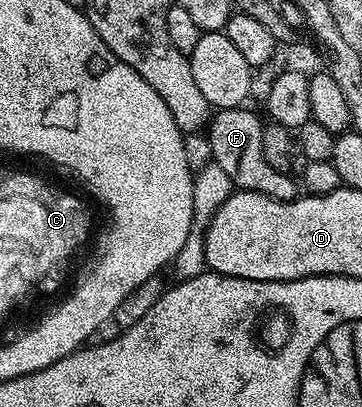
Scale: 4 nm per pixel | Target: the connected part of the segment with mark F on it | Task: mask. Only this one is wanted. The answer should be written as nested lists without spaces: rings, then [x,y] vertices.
[[[235,106],[229,110],[216,110],[213,113],[206,133],[212,149],[212,161],[226,172],[236,190],[258,192],[274,200],[289,202],[298,196],[298,182],[291,173],[273,168],[262,156],[262,132],[265,123],[249,108]]]

